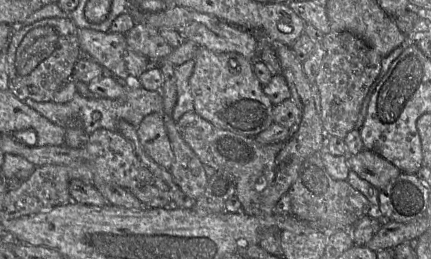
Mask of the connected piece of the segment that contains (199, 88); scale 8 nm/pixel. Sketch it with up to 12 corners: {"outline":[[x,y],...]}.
{"outline":[[199,47],[189,78],[194,111],[256,137],[273,105],[237,53]]}

